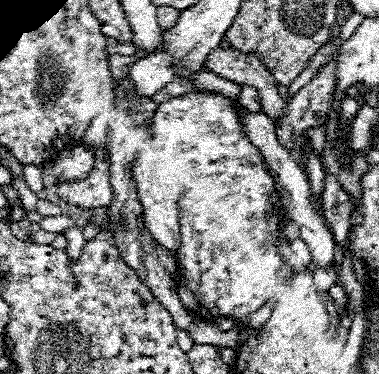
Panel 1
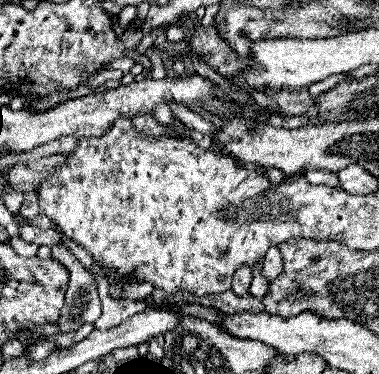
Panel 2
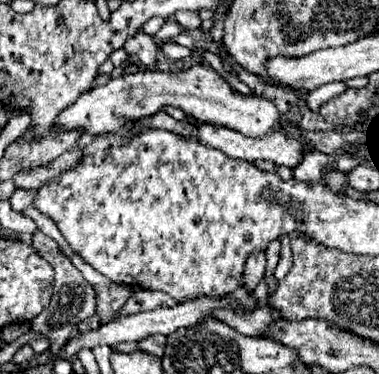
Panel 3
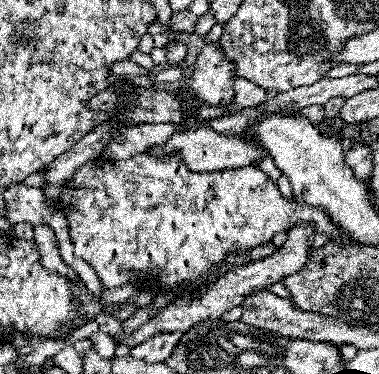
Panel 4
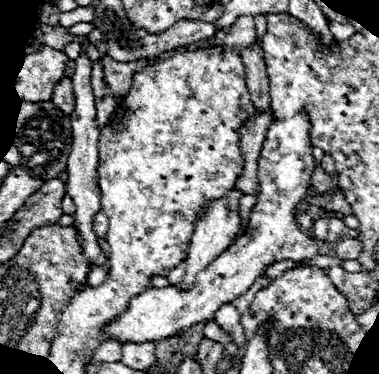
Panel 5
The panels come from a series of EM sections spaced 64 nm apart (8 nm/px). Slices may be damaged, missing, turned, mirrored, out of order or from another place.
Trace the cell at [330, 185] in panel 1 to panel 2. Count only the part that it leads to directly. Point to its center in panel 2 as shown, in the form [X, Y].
[156, 346]

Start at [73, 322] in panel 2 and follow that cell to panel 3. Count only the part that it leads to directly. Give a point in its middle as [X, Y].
[73, 300]

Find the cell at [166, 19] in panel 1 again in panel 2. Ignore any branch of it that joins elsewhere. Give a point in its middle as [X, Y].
[353, 179]

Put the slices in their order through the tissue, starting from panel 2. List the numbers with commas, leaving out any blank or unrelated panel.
2, 3, 5, 4, 1

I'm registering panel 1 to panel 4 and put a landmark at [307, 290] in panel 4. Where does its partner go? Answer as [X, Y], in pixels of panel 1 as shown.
[292, 65]

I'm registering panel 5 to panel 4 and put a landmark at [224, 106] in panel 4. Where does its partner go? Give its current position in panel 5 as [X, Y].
[255, 250]

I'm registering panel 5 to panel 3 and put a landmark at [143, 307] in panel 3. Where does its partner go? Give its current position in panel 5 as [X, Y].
[100, 101]

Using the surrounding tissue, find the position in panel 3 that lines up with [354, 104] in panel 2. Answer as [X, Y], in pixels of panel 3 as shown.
[351, 114]

